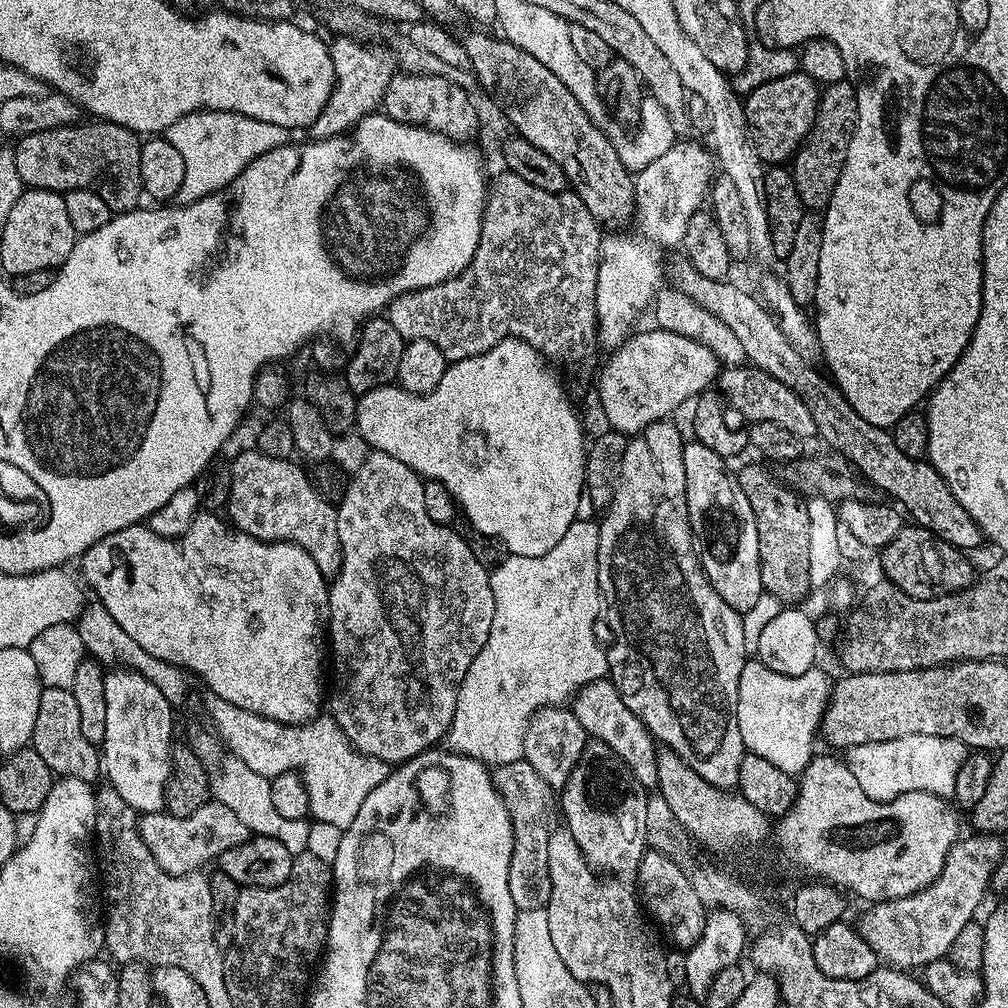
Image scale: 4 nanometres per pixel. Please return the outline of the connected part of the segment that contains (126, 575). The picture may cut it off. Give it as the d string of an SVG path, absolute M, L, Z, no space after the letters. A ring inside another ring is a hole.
M201 510L196 513L194 522L190 522L186 534L176 537L175 540L167 540L154 534L154 530L150 530L143 523L130 526L126 530L118 530L94 542L94 546L84 551L78 561L78 567L84 571L82 580L90 592L92 587L92 592L96 595L93 597L99 604L106 606L106 610L110 610L114 622L118 622L118 626L122 626L122 630L126 630L126 634L130 634L130 638L134 638L134 642L138 642L138 646L146 650L146 654L154 654L154 658L175 664L189 673L197 672L204 679L211 695L226 702L234 702L234 706L242 706L242 710L250 710L254 714L283 724L306 724L321 715L322 701L326 696L326 617L330 584L322 570L318 570L318 562L314 562L314 558L310 558L310 554L306 554L302 546L292 543L291 540L259 540L226 522L223 515L212 510Z

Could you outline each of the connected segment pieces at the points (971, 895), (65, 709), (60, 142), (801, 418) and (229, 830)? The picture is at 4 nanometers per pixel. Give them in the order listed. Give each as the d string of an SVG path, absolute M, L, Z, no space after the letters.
M971 834L965 835L956 841L956 844L946 854L946 862L942 866L942 874L930 882L922 890L910 894L906 898L881 900L873 903L864 912L864 917L858 923L860 937L867 942L870 950L874 950L877 961L883 962L887 967L901 970L920 970L934 960L943 960L947 957L954 937L966 927L966 922L977 919L976 911L984 900L984 895L990 892L992 875L996 868L1006 859L1004 844L996 834Z
M43 689L30 747L57 777L82 778L89 782L101 779L102 752L97 745L86 742L86 737L82 734L78 701L75 700L72 689Z
M92 122L66 124L38 134L19 137L14 155L18 174L28 188L65 193L89 188L112 208L113 213L131 212L142 200L140 177L141 137L121 124Z
M728 366L718 377L718 390L748 422L778 422L801 438L816 436L816 423L810 418L810 410L800 395L774 378L770 373L751 366Z
M214 798L189 816L171 816L167 810L145 812L139 822L140 837L146 842L150 854L154 854L154 862L175 876L203 869L203 864L219 861L220 855L230 850L230 846L238 846L250 839L248 827Z

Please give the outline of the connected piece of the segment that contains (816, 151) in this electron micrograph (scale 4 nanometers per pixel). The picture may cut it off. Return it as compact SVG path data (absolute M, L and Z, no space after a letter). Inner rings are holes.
M845 78L833 84L823 85L812 128L790 161L790 171L796 183L798 198L802 198L805 209L827 208L834 194L834 186L842 174L846 150L850 150L850 138L857 118L858 98L851 80Z

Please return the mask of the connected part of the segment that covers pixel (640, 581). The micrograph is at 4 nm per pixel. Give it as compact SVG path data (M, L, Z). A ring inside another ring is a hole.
M671 419L659 420L650 426L646 426L641 432L629 439L626 446L626 454L622 458L622 470L620 481L616 487L616 493L612 504L603 513L604 520L599 521L600 537L598 538L598 586L602 597L603 607L606 609L606 620L612 627L612 645L607 645L608 670L613 686L622 694L622 702L634 710L634 714L652 733L653 737L663 747L670 748L678 754L678 758L685 760L710 786L725 790L735 789L738 785L738 770L745 754L742 734L738 730L738 678L742 678L742 666L746 659L744 650L744 622L741 613L735 612L710 586L706 578L704 568L700 564L700 557L696 550L696 542L692 539L692 527L688 521L686 510L686 468L682 466L682 454L684 453L685 437L680 437L678 429L672 425Z

